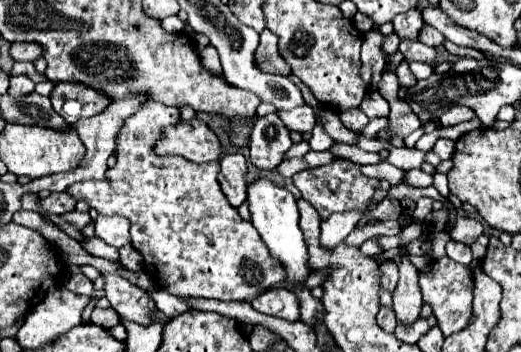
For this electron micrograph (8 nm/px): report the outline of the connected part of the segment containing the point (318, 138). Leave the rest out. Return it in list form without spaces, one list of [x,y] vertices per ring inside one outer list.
[[[313,129],[313,137],[309,139],[309,145],[313,151],[327,151],[335,141],[323,131],[323,129]]]

